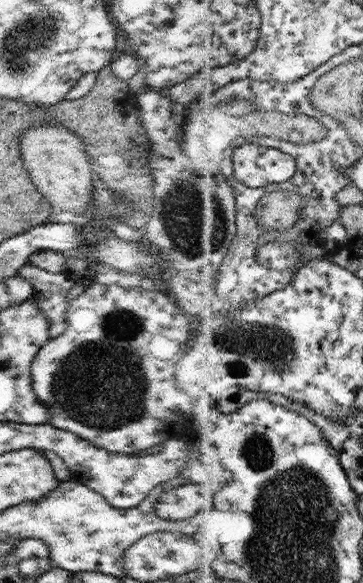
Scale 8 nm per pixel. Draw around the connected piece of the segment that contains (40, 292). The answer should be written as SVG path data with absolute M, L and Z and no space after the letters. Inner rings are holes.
M24 264L19 274L30 281L34 292L31 299L48 318L50 323L50 340L58 338L66 331L66 307L68 292L75 284L76 278L70 274L52 274L36 265Z

